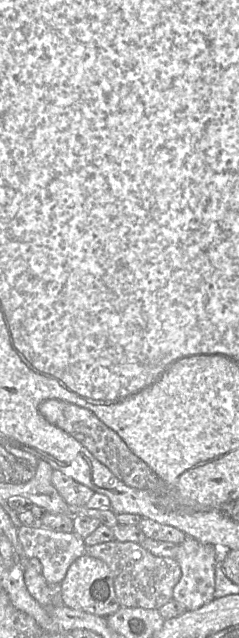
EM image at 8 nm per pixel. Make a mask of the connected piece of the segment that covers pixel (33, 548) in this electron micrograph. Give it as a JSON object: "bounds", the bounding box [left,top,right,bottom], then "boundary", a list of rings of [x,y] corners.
{"bounds":[16,524,85,586],"boundary":[[[34,524],[16,525],[18,539],[26,559],[37,558],[42,565],[42,575],[50,586],[58,586],[64,579],[69,566],[85,553],[84,539],[74,532],[64,533]]]}

